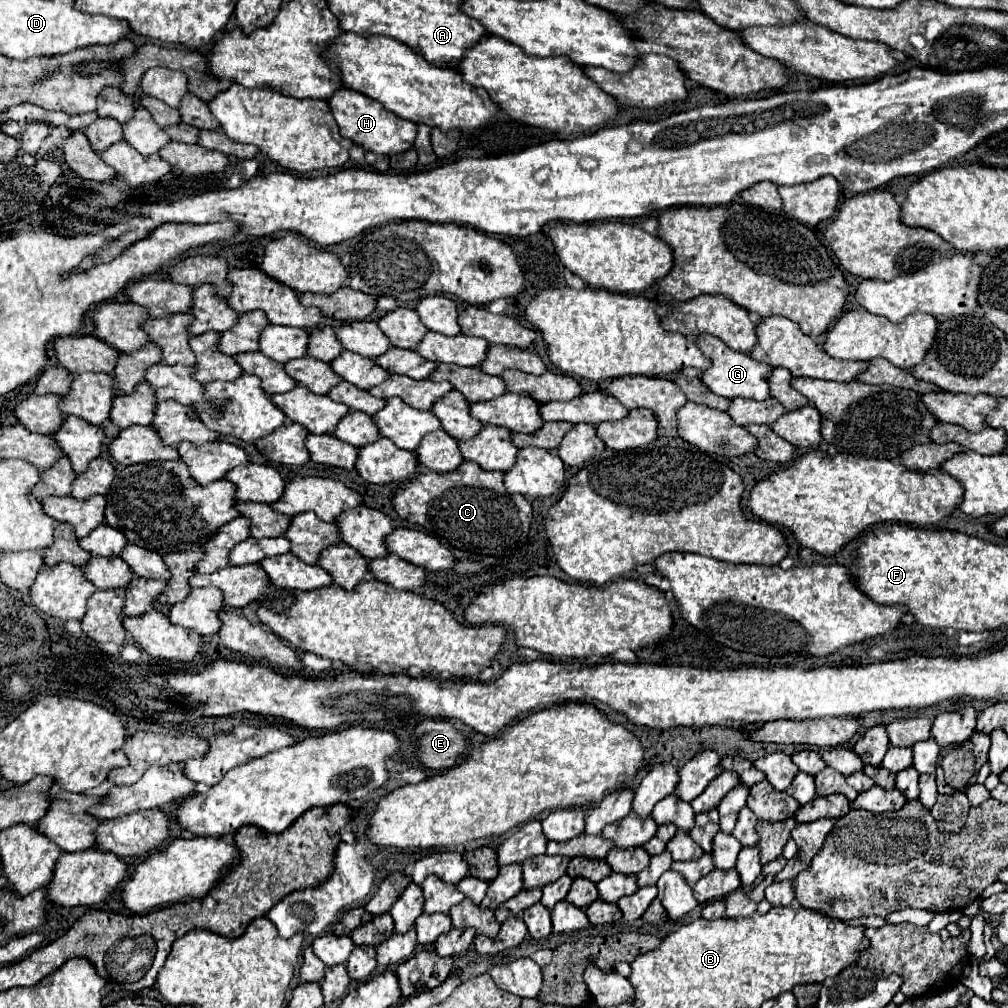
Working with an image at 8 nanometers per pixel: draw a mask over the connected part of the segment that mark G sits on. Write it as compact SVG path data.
M701 334L697 338L697 346L705 352L705 356L711 358L711 366L703 372L701 380L715 394L731 398L731 400L733 398L753 398L753 400L767 400L767 398L771 398L771 394L769 394L769 376L771 376L773 368L769 364L753 360L749 354L735 352L725 342L721 342L719 338L709 336L709 334Z

